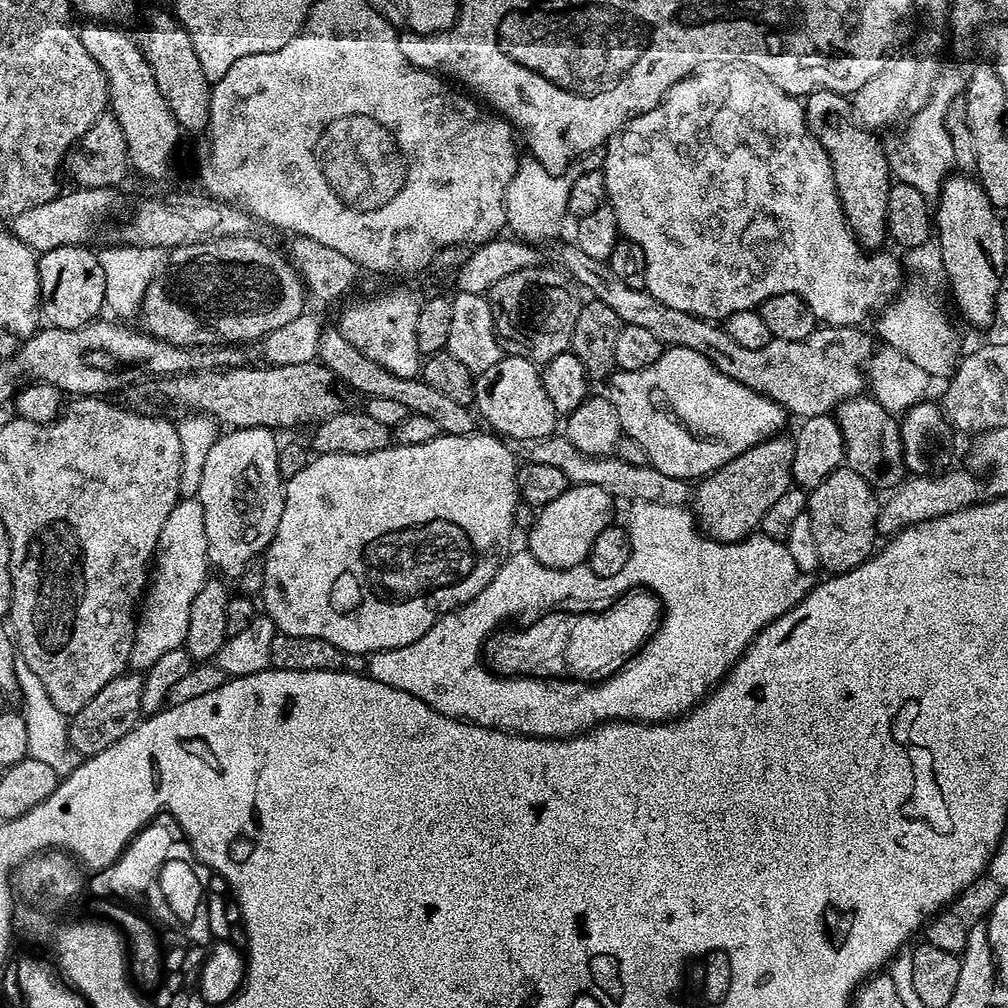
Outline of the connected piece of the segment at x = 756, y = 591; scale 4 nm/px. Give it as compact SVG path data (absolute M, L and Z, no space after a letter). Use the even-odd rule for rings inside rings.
M645 503L642 510L644 536L632 536L630 562L626 562L626 566L614 574L614 578L598 578L587 563L573 568L547 568L527 550L513 551L505 555L504 563L479 594L462 607L440 616L438 622L434 622L434 626L430 626L430 630L418 638L418 642L371 653L367 657L367 675L378 682L386 682L386 686L394 686L394 690L406 690L406 694L422 698L422 702L443 716L467 720L469 724L483 728L515 732L518 736L538 736L542 740L574 736L610 720L663 722L683 717L723 680L725 672L736 663L736 659L748 649L751 640L767 624L803 600L808 589L813 587L814 580L811 575L800 572L785 541L753 534L733 544L723 544L711 540L700 531L695 515L687 507ZM641 586L646 586L649 592L655 592L662 605L660 626L646 645L648 676L617 674L599 682L581 682L571 678L505 678L489 672L482 663L485 640L505 622L511 621L508 620L511 616L529 612L529 617L535 618L561 606L566 606L569 612L599 610L609 607L619 596Z

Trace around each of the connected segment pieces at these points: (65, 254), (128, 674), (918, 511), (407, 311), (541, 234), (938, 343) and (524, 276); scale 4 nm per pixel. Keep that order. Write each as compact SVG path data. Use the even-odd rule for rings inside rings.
M75 244L74 246L58 246L58 250L50 250L39 257L40 265L40 306L42 316L53 328L74 330L92 323L105 311L108 295L108 276L102 274L100 257L88 246Z
M125 670L114 682L106 682L82 710L78 710L68 721L68 740L81 757L87 758L106 750L106 746L114 746L142 719L142 688L144 676L136 670Z
M944 470L939 474L913 475L905 479L891 493L888 501L879 505L876 514L876 531L881 537L891 538L897 532L908 528L912 524L921 524L927 520L937 520L940 516L945 516L951 512L957 512L963 508L968 508L971 504L977 503L981 499L982 484L979 484L977 477L971 471L952 472Z
M396 288L369 304L360 304L349 312L344 312L338 321L340 332L366 358L378 362L398 378L417 378L422 372L422 357L418 350L418 338L414 326L418 322L418 310L422 303L408 288Z
M532 158L521 163L514 174L510 186L506 190L504 205L506 206L507 227L513 228L517 237L528 242L536 240L552 240L564 228L564 220L568 216L568 199L570 186L574 176L565 170L559 174L544 169L539 159Z
M930 238L922 246L907 249L906 256L908 256L908 264L906 260L907 271L909 268L916 277L913 278L909 288L907 285L895 297L891 307L884 310L889 310L889 312L881 311L879 313L881 316L876 328L880 331L881 338L884 339L881 341L887 347L906 354L906 358L910 358L910 362L917 364L921 370L926 370L928 377L951 377L962 356L960 336L956 333L955 326L948 321L943 306L936 301L935 294L924 285L924 280L937 279L939 281L943 277L944 267L942 266L940 245L935 239Z
M537 266L518 270L518 274L506 274L502 282L494 282L486 299L496 334L513 353L528 357L533 364L549 364L558 354L569 351L574 322L580 313L581 301L572 293L573 285L563 271L555 267Z

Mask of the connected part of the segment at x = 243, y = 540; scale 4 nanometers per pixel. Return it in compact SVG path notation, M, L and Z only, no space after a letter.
M233 428L225 431L210 448L202 468L198 499L206 514L206 546L208 562L225 577L236 578L261 554L267 552L278 522L282 518L284 505L284 485L286 480L280 476L278 456L281 445L276 442L277 433L271 428Z

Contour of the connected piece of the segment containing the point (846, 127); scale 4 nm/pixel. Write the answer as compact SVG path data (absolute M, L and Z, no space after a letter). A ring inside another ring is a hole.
M818 90L809 92L803 101L806 126L822 142L822 150L830 158L834 170L834 186L838 190L840 205L846 222L861 249L880 250L888 240L886 198L892 189L894 177L888 166L885 145L879 135L858 125L853 119L851 99L843 92Z

